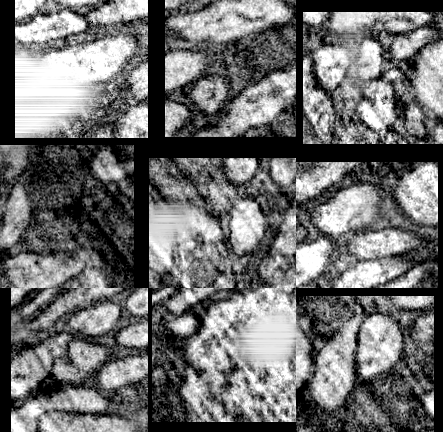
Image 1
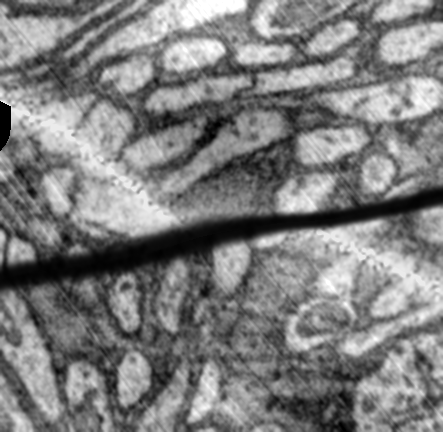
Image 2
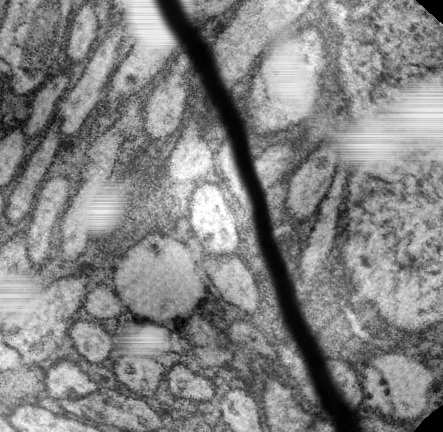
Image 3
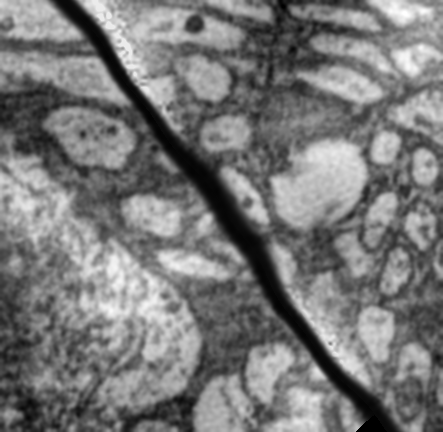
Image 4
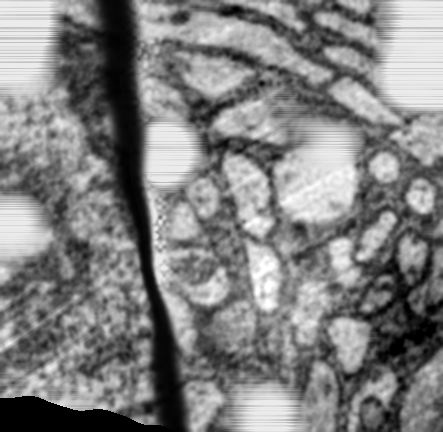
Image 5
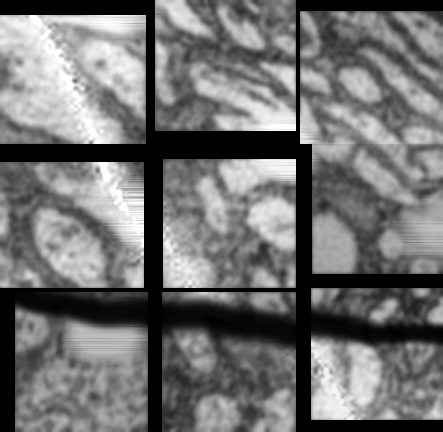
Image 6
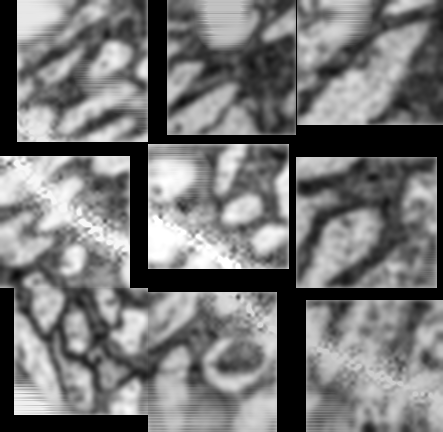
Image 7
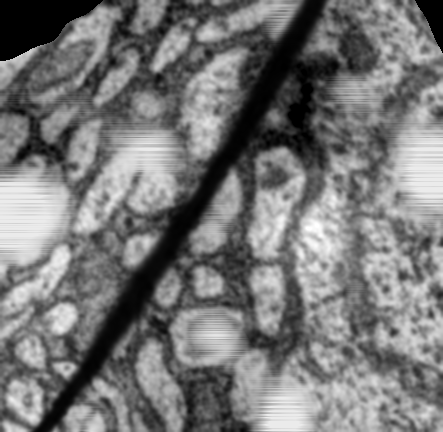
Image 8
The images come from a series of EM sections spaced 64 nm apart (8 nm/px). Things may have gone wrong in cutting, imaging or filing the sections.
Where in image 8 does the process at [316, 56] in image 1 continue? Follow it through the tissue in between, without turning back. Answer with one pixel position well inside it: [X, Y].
[23, 401]

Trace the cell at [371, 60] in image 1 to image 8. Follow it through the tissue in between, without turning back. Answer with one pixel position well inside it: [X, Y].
[29, 352]

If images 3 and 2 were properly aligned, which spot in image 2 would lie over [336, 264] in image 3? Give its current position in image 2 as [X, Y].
[347, 374]

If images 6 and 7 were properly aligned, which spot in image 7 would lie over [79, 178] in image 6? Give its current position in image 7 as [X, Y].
[352, 178]

